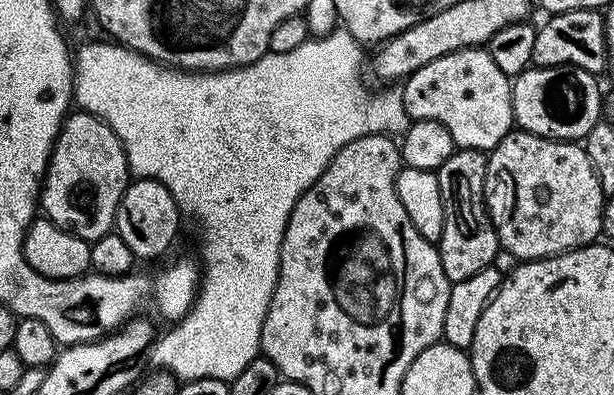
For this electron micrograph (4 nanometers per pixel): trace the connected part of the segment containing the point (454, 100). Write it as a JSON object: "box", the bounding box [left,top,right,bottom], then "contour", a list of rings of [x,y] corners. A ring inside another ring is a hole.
{"box":[401,47,515,150],"contour":[[[485,47],[461,48],[452,54],[444,54],[428,62],[428,66],[413,72],[401,89],[402,104],[411,121],[439,120],[448,130],[448,134],[452,134],[458,148],[489,150],[496,147],[515,127],[511,87],[511,77],[505,76],[500,66],[492,62],[490,53]]]}

